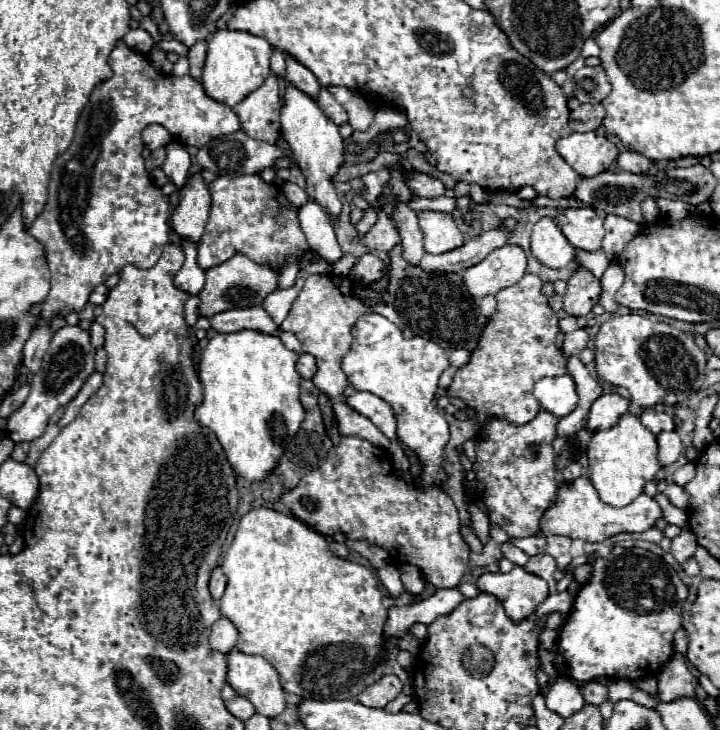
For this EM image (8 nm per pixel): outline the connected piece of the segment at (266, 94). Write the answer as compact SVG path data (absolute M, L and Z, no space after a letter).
M270 75L254 93L234 107L234 113L248 137L274 145L280 131L280 95L276 77Z

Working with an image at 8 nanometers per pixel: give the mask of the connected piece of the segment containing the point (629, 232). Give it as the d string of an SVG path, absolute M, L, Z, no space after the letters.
M606 215L604 229L606 229L606 235L602 241L602 251L610 259L616 259L620 255L620 251L626 247L626 243L632 241L640 233L638 223L632 223L618 215Z

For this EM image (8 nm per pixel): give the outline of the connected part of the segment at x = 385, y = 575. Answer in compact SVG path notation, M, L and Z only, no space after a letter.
M392 565L382 567L382 569L378 571L378 577L380 577L380 581L386 585L386 589L390 591L390 597L398 597L398 595L404 591L396 567L392 567Z

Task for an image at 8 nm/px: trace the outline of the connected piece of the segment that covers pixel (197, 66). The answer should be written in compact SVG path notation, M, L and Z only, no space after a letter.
M198 41L196 45L190 47L188 51L188 61L190 61L190 75L194 79L200 79L202 75L202 65L204 65L204 59L206 59L206 41Z

